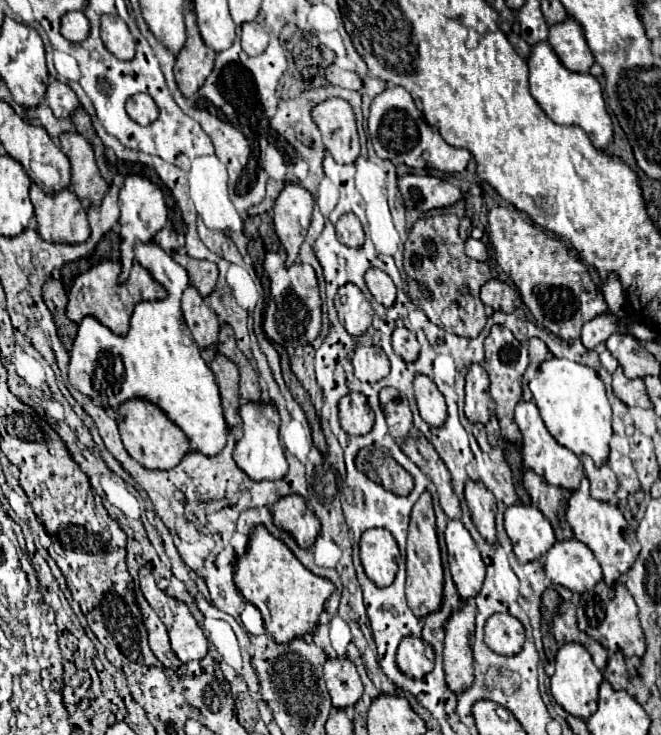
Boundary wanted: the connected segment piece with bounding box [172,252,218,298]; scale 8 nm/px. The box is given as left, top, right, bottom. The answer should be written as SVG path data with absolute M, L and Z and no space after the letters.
M174 252L172 258L186 268L188 276L190 276L190 284L206 298L212 294L212 290L216 288L216 278L218 278L218 268L214 262L208 260L194 260L186 254L178 254Z

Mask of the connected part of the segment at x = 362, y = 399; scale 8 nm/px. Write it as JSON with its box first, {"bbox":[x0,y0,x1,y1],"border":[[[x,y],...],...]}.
{"bbox":[340,392,374,434],"border":[[[350,392],[340,398],[340,424],[348,434],[368,434],[374,424],[374,414],[366,402],[366,396],[360,392]]]}

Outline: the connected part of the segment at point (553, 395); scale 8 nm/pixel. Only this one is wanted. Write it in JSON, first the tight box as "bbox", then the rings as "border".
{"bbox":[530,358,612,468],"border":[[[552,358],[542,362],[536,376],[530,380],[530,390],[546,430],[560,446],[566,446],[576,456],[590,456],[600,468],[608,460],[608,442],[612,438],[612,410],[606,390],[596,372],[588,366],[570,362],[566,358]]]}

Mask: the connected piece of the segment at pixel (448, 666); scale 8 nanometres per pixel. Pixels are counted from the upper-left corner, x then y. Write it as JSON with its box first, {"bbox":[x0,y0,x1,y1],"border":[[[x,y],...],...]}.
{"bbox":[444,600,476,694],"border":[[[464,600],[448,624],[444,626],[444,670],[448,686],[458,694],[474,680],[472,668],[472,642],[474,642],[474,616],[476,608]]]}

